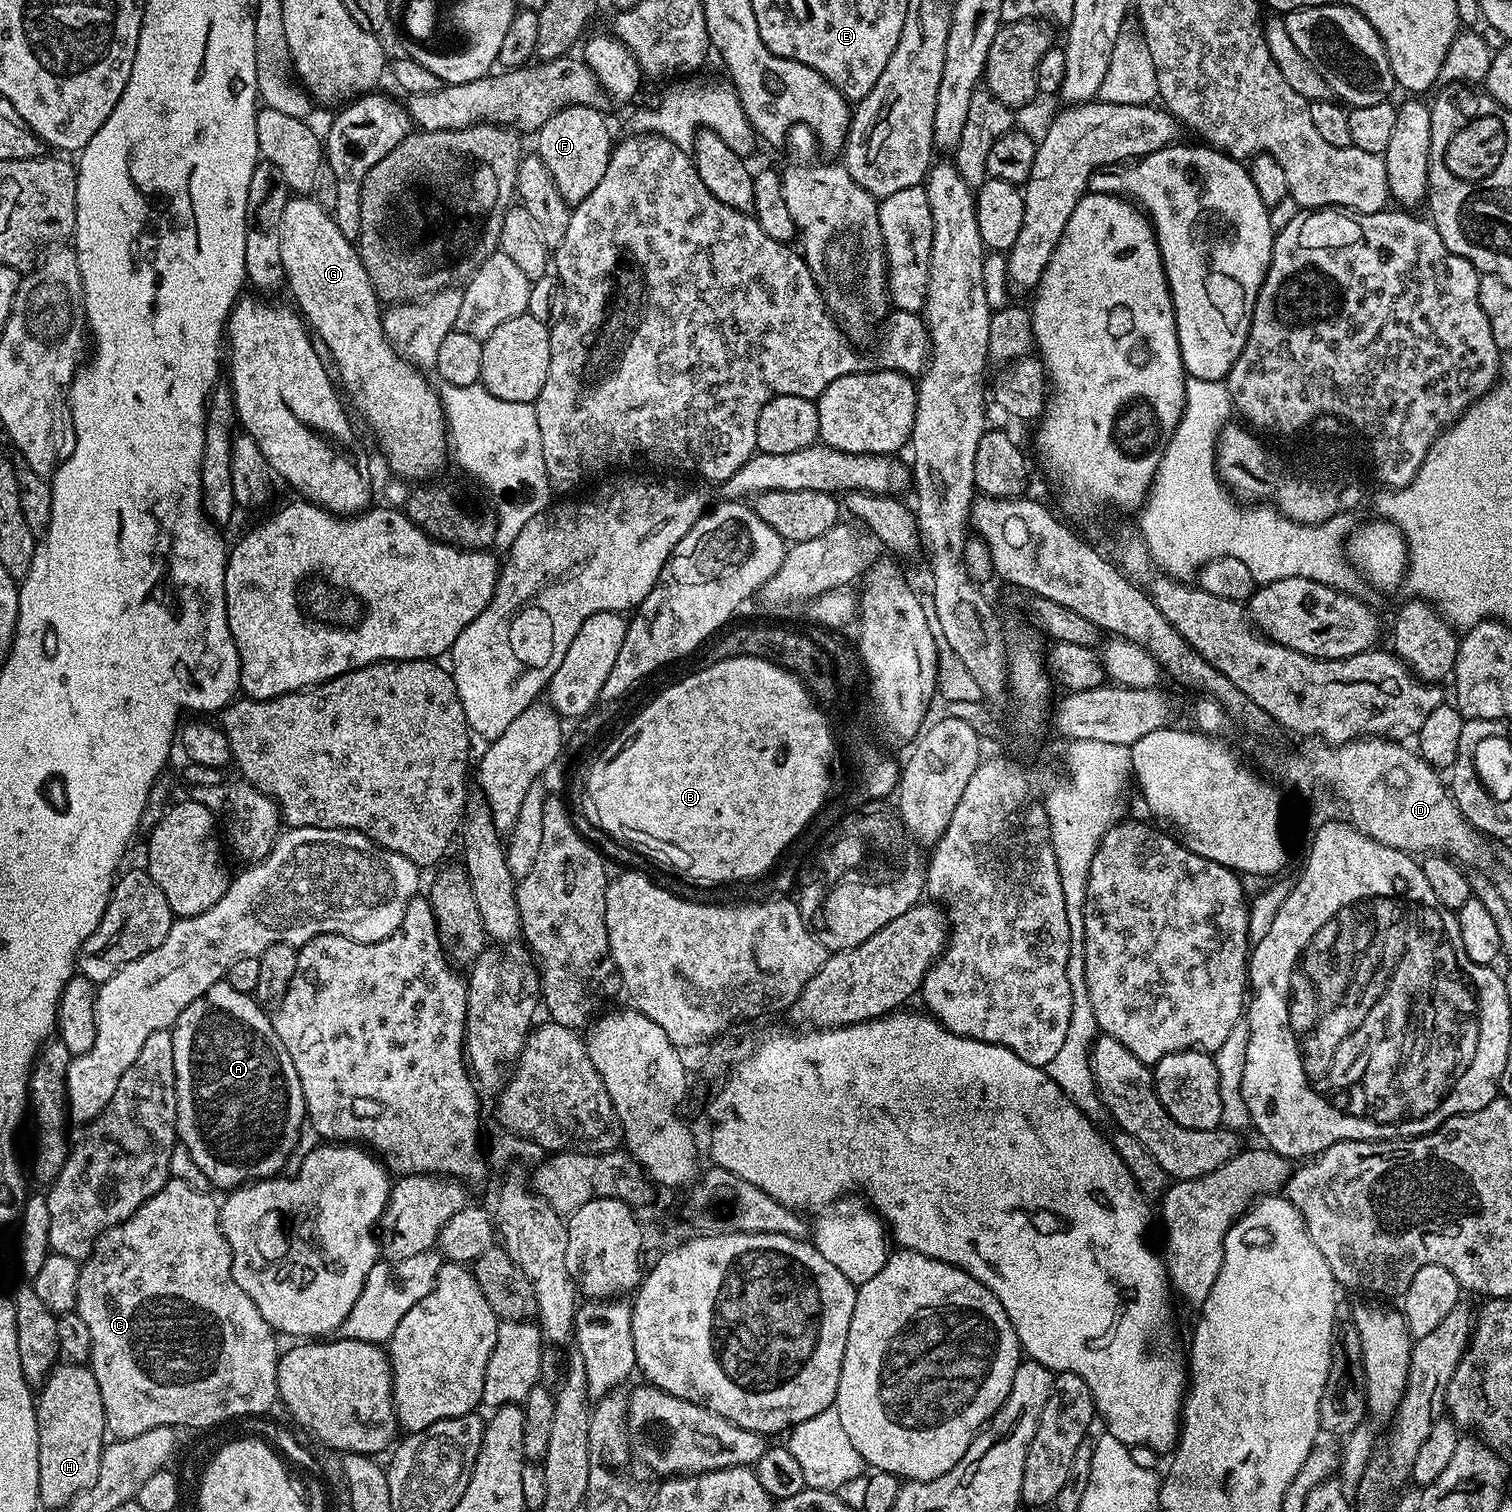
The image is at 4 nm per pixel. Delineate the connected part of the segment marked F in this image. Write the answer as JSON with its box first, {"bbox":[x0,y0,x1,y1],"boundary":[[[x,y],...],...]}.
{"bbox":[538,104,614,206],"boundary":[[[572,104],[569,108],[558,110],[538,130],[540,148],[538,155],[546,162],[546,170],[550,170],[550,178],[554,178],[554,186],[558,186],[558,194],[569,206],[575,206],[602,182],[602,174],[606,174],[606,166],[612,157],[614,139],[608,133],[608,124],[604,121],[605,113],[599,108]]]}

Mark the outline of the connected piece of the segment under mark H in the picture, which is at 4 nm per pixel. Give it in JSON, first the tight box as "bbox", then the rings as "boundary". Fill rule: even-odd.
{"bbox":[36,1363,106,1510],"boundary":[[[57,1363],[44,1387],[39,1389],[36,1421],[40,1503],[45,1509],[59,1510],[74,1498],[74,1494],[94,1486],[100,1469],[100,1455],[106,1447],[102,1394],[91,1367],[83,1363]]]}

